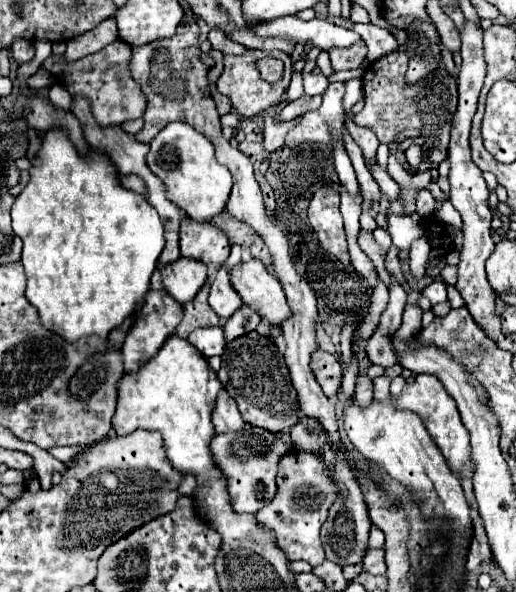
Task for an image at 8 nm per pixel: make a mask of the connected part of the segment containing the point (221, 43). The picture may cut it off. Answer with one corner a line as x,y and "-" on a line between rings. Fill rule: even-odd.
213,29
209,33
209,41
211,41
211,47
221,51
221,53
229,53
229,55
243,55
247,49
243,45
235,45
233,41
227,41
227,37
219,31
219,29

